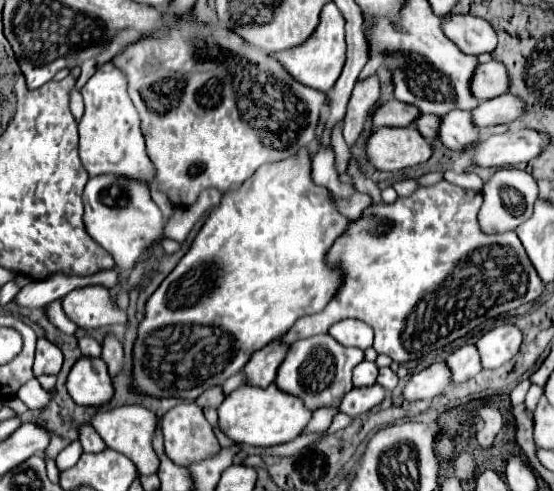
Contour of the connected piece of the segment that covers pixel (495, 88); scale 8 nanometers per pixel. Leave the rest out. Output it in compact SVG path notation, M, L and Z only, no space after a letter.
M490 61L490 63L482 63L472 79L472 93L480 99L492 99L496 95L504 95L510 89L510 75L508 69L498 63L498 61Z

